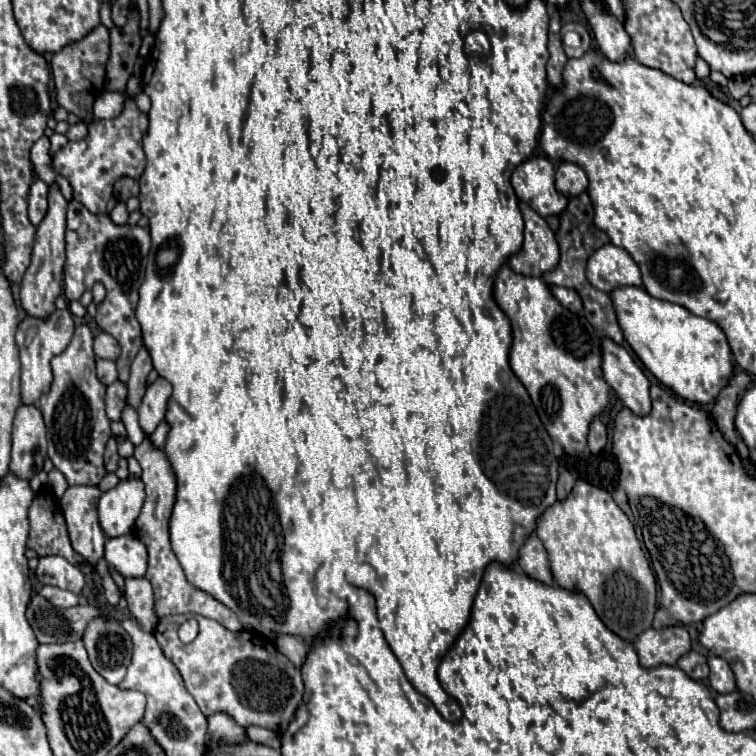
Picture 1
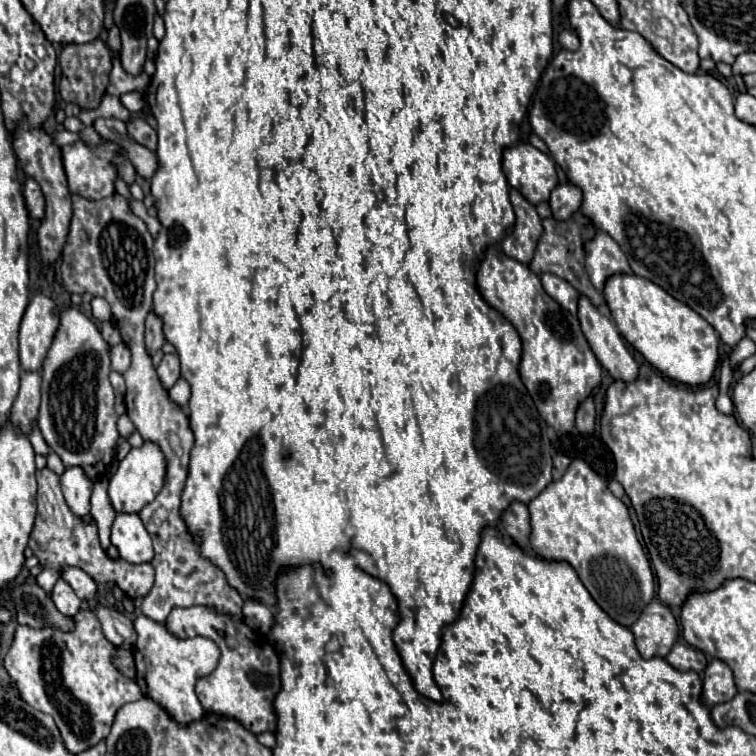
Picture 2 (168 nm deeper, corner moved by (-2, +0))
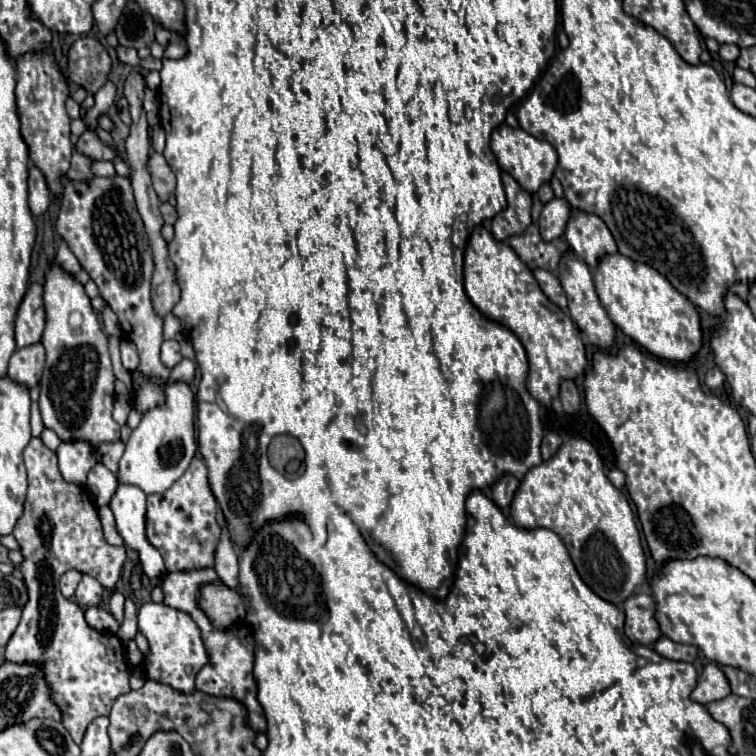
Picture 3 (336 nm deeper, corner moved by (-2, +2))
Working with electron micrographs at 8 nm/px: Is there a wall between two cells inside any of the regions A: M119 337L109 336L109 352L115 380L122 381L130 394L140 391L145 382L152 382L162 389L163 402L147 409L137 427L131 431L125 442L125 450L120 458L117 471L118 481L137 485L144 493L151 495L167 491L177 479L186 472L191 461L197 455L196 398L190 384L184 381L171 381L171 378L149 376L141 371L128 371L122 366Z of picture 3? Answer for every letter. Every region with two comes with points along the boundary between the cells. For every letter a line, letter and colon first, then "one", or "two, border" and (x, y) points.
A: one

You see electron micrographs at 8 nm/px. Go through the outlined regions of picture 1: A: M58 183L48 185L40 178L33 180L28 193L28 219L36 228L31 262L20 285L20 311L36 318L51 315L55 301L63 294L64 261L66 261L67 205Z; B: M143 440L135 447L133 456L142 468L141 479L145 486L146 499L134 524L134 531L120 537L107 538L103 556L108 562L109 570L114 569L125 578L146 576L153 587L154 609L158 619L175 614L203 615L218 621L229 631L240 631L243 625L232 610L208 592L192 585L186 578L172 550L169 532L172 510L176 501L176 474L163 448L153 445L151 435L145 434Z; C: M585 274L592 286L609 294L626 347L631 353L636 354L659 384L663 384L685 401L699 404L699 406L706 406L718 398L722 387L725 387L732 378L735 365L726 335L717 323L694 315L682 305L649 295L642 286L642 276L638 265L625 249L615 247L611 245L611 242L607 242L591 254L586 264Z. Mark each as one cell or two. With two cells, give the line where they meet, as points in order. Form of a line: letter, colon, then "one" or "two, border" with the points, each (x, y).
A: two, border (49, 185), (47, 187), (47, 208), (37, 228)
B: two, border (134, 531), (136, 537), (146, 548), (147, 562), (145, 575)
C: two, border (641, 286), (618, 286), (610, 294)

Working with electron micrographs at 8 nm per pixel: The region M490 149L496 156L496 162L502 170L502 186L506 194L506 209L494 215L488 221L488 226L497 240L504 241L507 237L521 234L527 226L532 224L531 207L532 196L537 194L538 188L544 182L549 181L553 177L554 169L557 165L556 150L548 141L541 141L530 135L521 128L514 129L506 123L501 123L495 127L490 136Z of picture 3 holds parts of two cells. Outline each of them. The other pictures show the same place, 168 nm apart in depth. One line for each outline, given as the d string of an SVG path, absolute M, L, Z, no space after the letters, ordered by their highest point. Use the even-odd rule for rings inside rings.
M506 123L495 127L490 136L490 149L496 156L496 162L502 172L514 177L514 180L530 194L537 194L538 188L553 177L557 165L556 150L548 141L541 141L521 128L514 129Z
M503 172L502 186L506 194L506 209L494 215L488 226L497 240L504 241L507 237L521 234L532 224L532 196L514 180L512 175Z

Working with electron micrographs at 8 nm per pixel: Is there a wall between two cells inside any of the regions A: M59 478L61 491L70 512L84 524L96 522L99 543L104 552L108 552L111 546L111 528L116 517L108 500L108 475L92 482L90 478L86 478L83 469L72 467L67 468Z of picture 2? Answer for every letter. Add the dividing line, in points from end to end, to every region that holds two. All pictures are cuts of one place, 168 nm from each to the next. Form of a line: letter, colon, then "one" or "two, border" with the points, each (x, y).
A: two, border (93, 482), (90, 496), (90, 514), (93, 521)

